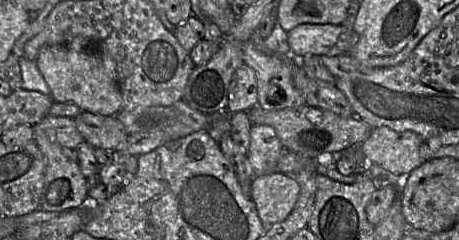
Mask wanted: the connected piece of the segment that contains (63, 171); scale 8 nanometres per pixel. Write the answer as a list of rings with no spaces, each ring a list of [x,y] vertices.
[[[38,124],[32,127],[34,142],[46,159],[44,185],[38,210],[61,212],[85,207],[88,201],[88,183],[87,178],[81,172],[75,150],[52,141]]]

